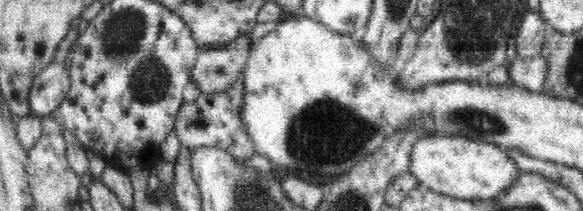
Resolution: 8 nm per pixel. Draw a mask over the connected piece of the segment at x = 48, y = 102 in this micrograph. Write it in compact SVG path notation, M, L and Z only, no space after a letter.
M52 62L40 70L32 80L28 103L33 116L51 116L66 99L70 80L63 63Z

